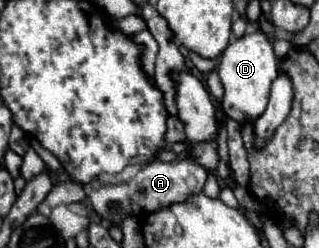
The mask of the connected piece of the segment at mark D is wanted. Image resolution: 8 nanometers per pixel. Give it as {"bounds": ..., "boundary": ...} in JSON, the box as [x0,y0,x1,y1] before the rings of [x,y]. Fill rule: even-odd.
{"bounds":[217,32,277,124],"boundary":[[[263,32],[245,34],[243,38],[229,42],[229,46],[221,56],[217,72],[225,88],[225,96],[223,96],[225,114],[239,124],[253,122],[265,112],[269,102],[271,82],[277,78],[277,58],[273,52],[273,44]]]}

